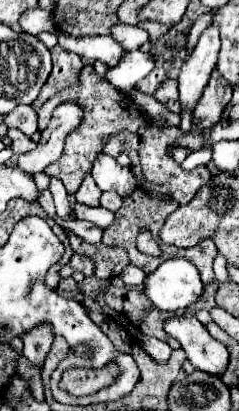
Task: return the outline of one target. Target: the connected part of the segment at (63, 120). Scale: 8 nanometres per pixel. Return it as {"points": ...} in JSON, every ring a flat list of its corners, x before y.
{"points":[[66,102,58,106,54,110,52,122,42,132,38,146,18,156,18,168,30,176,42,172,50,162,54,162,62,154,66,136,80,124,80,120,82,120,82,110,78,108,78,104]]}

